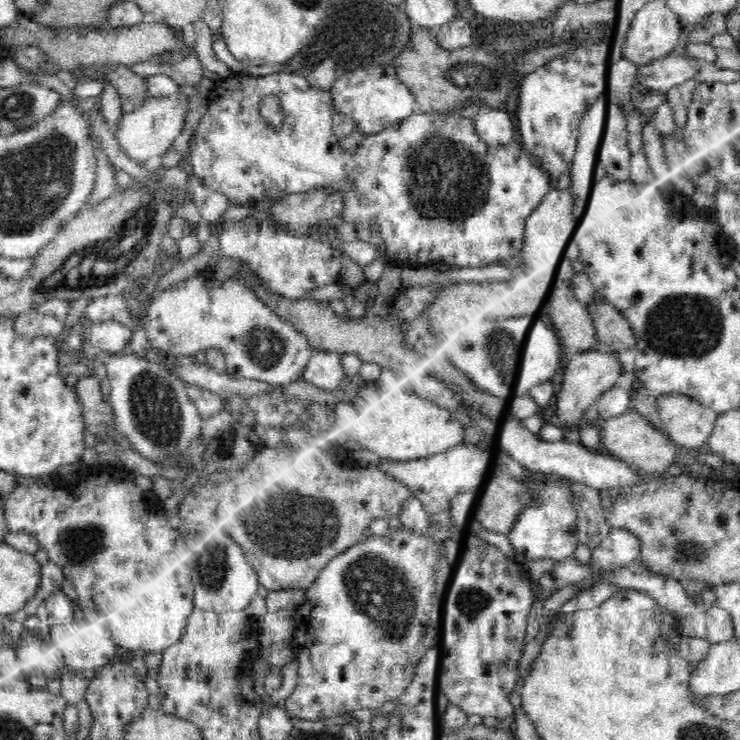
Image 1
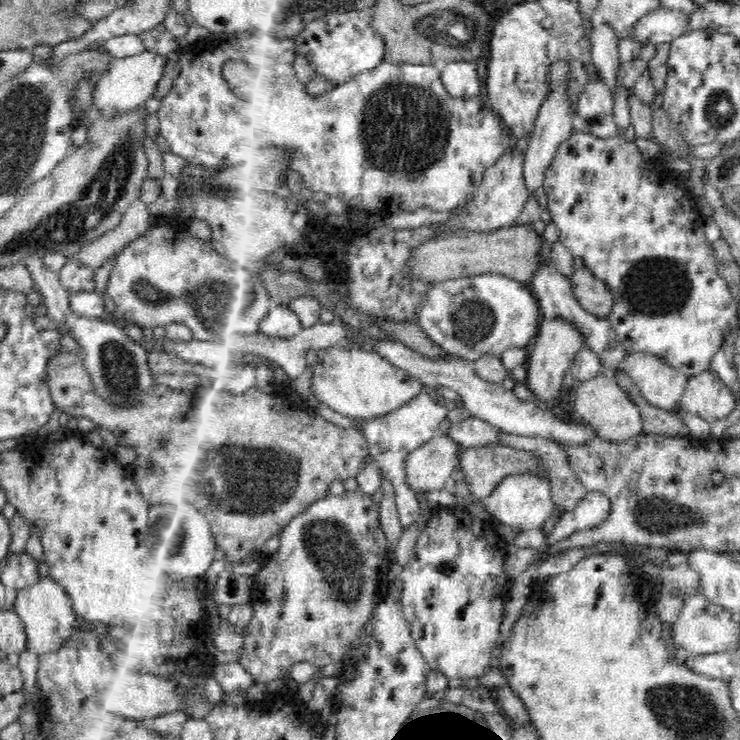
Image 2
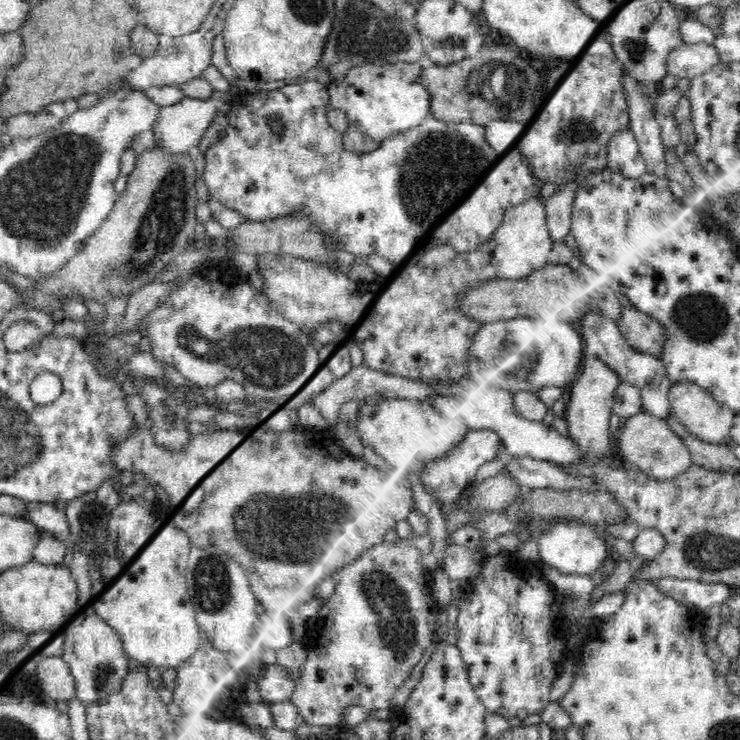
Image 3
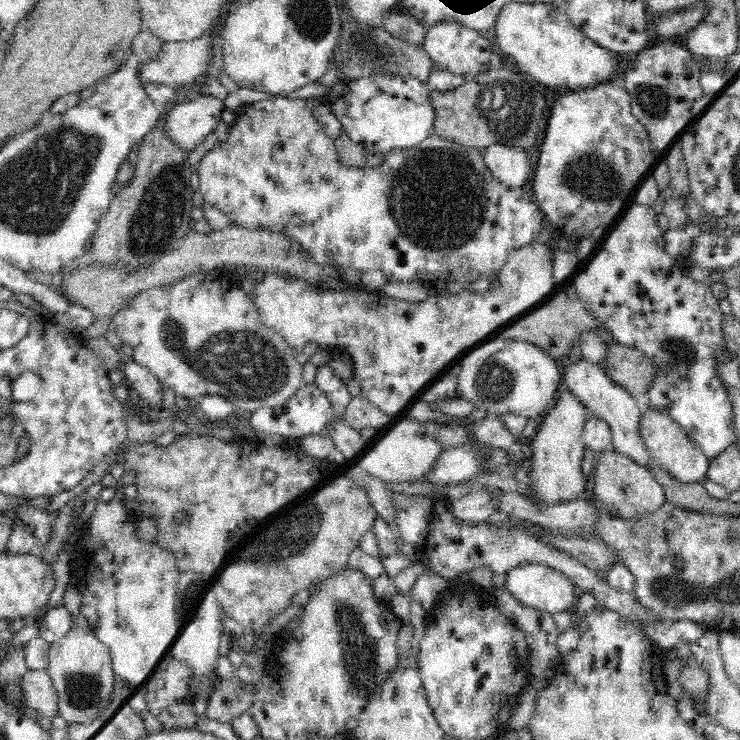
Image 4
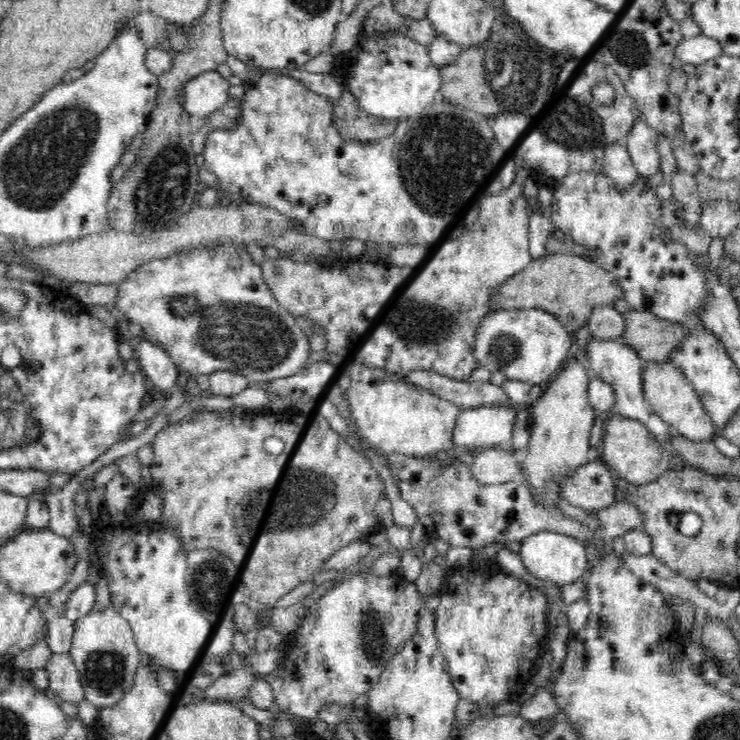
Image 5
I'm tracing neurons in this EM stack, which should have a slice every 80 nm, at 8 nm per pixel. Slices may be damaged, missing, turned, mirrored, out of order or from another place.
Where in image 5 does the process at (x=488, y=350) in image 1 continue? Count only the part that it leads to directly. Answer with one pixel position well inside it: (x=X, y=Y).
(x=530, y=345)

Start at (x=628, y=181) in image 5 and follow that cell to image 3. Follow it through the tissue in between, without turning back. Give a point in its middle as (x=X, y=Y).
(x=624, y=156)

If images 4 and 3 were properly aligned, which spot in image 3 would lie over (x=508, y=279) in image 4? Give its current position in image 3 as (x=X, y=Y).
(x=497, y=236)

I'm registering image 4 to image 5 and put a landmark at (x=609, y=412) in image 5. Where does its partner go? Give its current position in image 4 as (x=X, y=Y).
(x=602, y=448)

